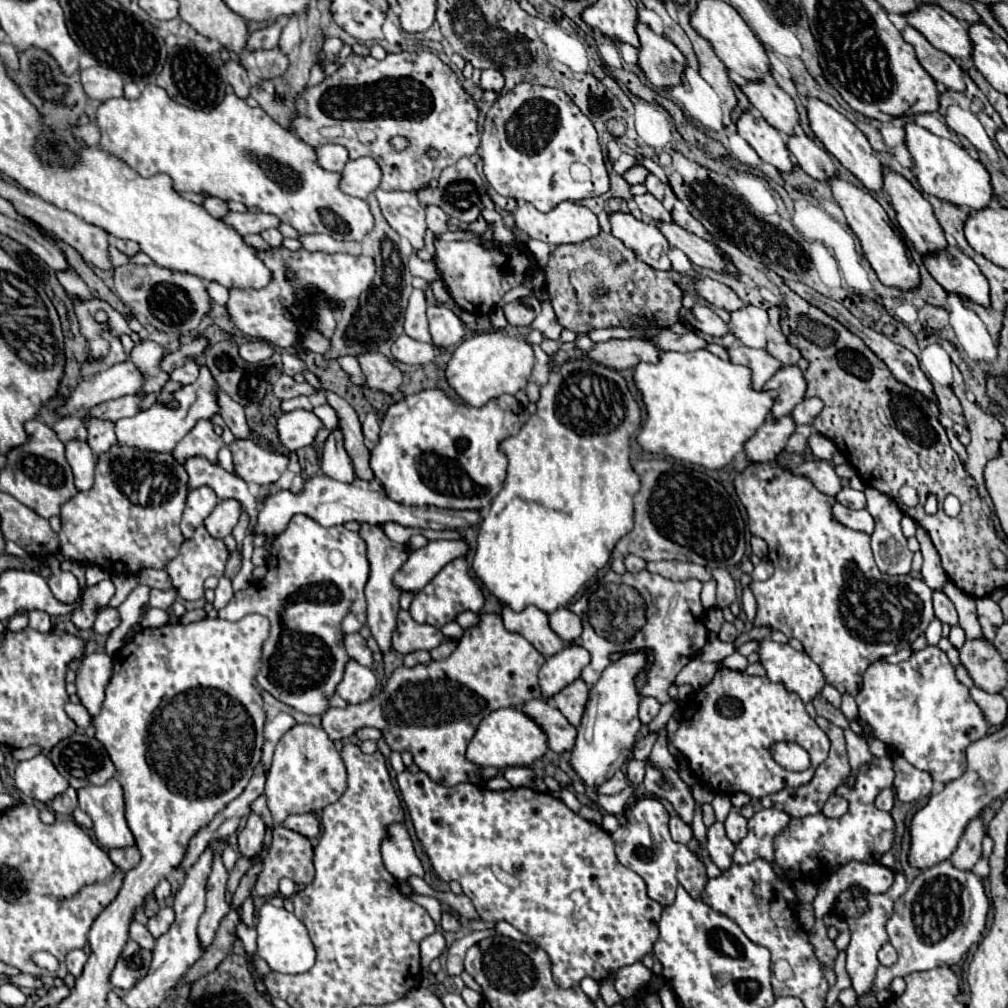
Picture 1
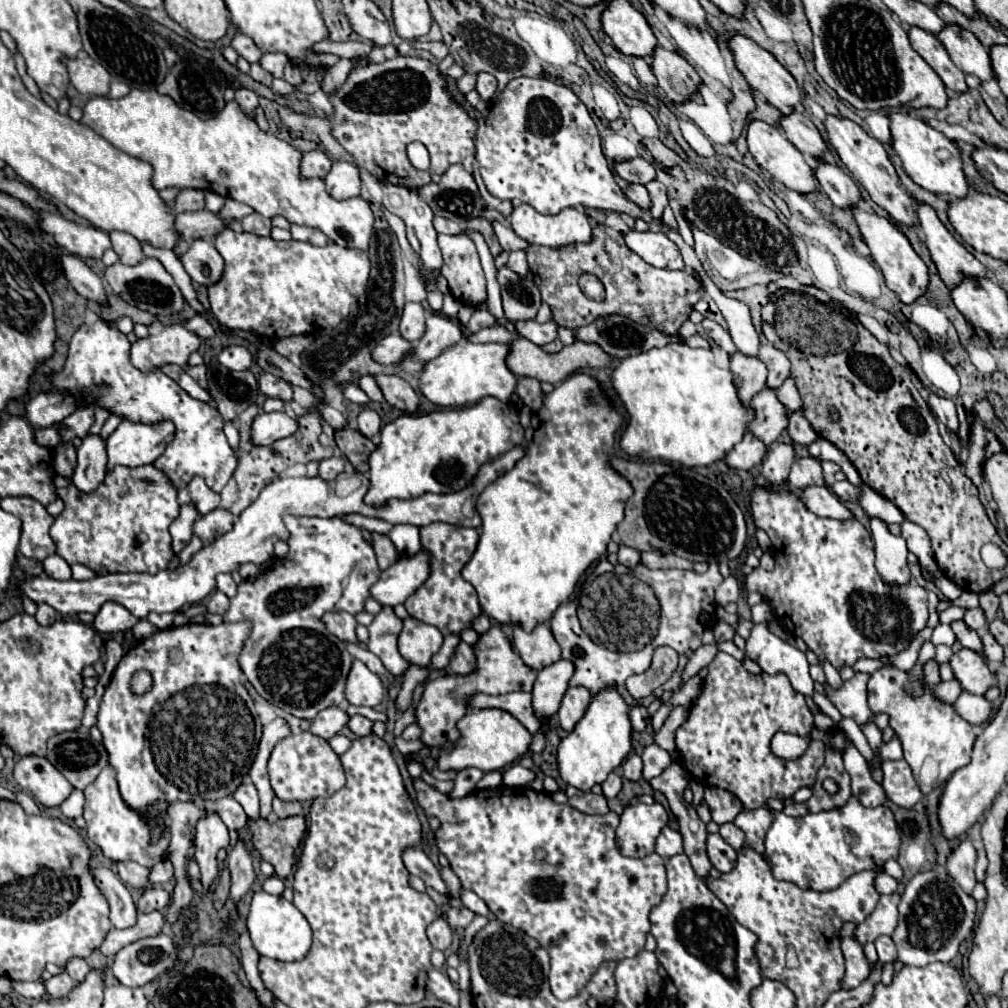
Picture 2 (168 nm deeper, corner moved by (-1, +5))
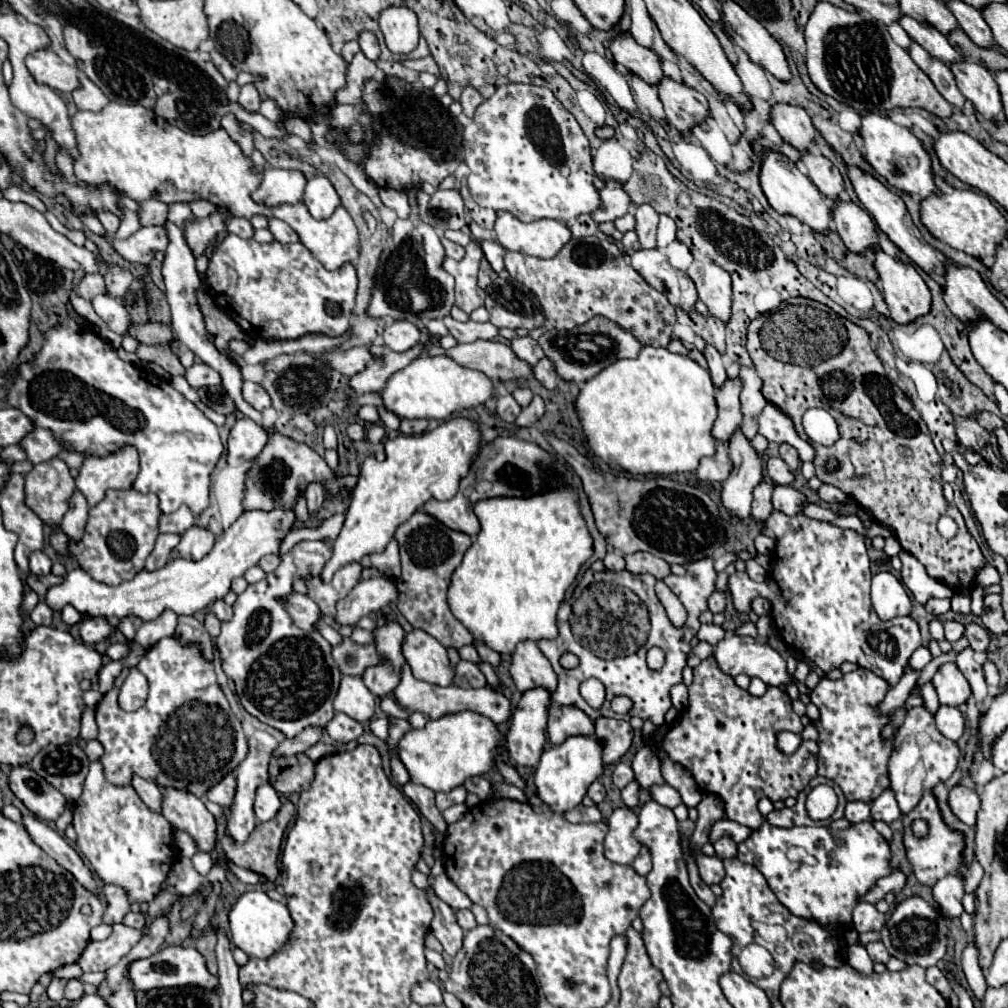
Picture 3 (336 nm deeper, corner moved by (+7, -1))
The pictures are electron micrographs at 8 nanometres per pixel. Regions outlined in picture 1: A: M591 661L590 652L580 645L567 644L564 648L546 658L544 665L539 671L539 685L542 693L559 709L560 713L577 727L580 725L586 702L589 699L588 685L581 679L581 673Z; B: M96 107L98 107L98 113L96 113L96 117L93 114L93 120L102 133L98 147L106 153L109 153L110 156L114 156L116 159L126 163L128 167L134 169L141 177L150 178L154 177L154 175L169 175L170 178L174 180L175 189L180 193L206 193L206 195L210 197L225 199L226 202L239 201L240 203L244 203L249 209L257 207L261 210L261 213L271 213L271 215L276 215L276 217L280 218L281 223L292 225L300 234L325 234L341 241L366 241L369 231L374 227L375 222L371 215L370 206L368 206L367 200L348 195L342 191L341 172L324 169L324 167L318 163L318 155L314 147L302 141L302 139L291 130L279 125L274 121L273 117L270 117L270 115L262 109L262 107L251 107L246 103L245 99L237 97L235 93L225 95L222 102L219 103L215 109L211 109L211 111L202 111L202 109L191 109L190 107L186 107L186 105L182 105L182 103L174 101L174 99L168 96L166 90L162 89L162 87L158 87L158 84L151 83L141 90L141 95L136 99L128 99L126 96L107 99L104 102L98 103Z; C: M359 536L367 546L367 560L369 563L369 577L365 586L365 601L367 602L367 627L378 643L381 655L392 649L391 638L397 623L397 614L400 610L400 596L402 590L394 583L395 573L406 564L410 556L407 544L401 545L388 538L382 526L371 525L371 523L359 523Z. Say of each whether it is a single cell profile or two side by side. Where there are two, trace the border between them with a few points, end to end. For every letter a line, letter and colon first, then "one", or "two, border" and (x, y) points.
A: two, border (580, 678), (578, 677), (566, 684), (550, 699)
B: one
C: one

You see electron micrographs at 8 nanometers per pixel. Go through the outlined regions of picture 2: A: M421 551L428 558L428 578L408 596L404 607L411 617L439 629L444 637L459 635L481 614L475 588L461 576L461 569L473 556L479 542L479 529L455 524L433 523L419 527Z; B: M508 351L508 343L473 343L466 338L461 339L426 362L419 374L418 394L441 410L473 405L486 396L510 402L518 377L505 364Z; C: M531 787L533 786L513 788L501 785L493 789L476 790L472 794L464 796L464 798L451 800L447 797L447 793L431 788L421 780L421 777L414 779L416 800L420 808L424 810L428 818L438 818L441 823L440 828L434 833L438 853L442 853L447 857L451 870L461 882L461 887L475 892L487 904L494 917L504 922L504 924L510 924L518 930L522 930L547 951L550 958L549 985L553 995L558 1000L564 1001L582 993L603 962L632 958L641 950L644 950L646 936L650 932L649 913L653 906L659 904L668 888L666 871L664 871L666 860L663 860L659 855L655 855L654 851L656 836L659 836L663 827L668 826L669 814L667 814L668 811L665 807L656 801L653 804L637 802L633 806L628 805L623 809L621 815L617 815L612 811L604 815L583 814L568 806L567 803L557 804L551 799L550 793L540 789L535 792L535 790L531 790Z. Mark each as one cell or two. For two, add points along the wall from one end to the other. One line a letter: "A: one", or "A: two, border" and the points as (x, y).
A: one
B: one
C: two, border (620, 815), (615, 829), (615, 845), (618, 851), (628, 857), (643, 857), (653, 853)

